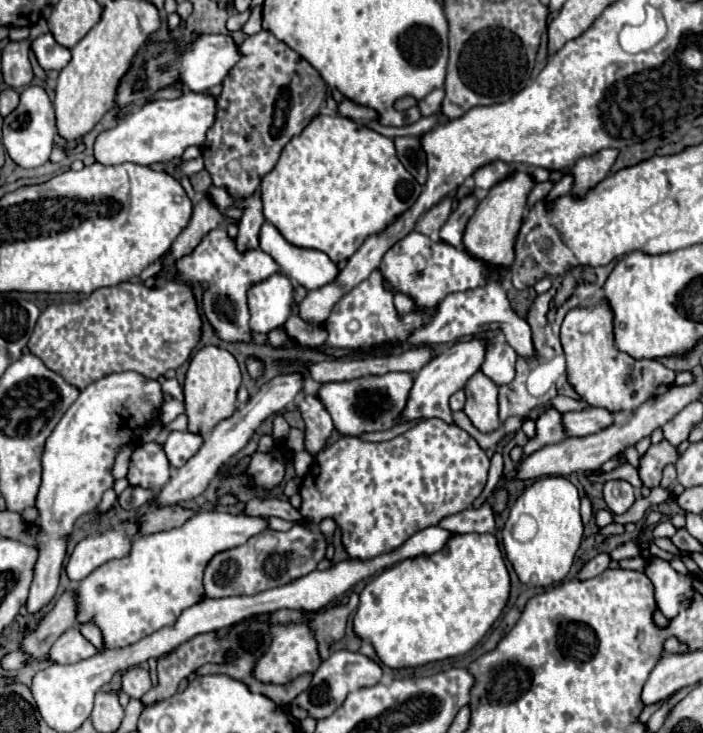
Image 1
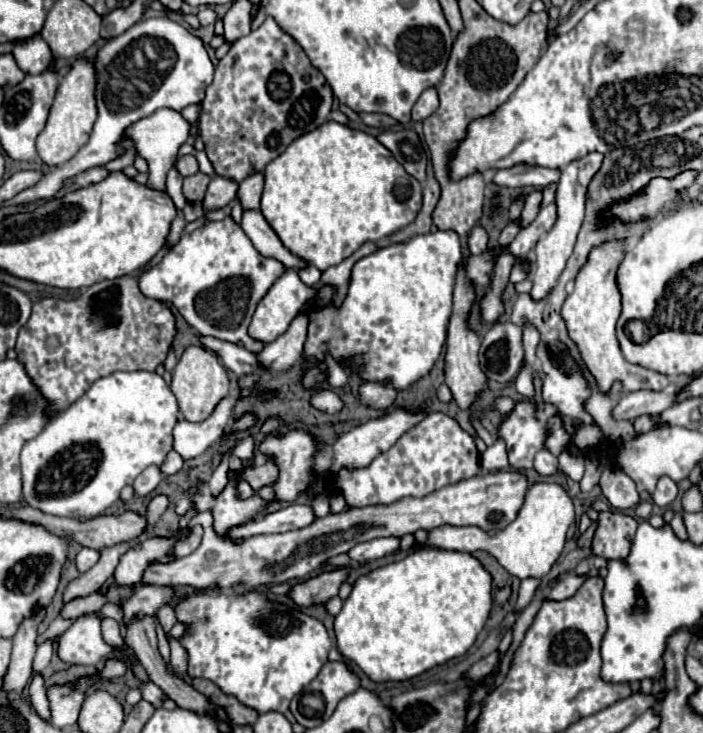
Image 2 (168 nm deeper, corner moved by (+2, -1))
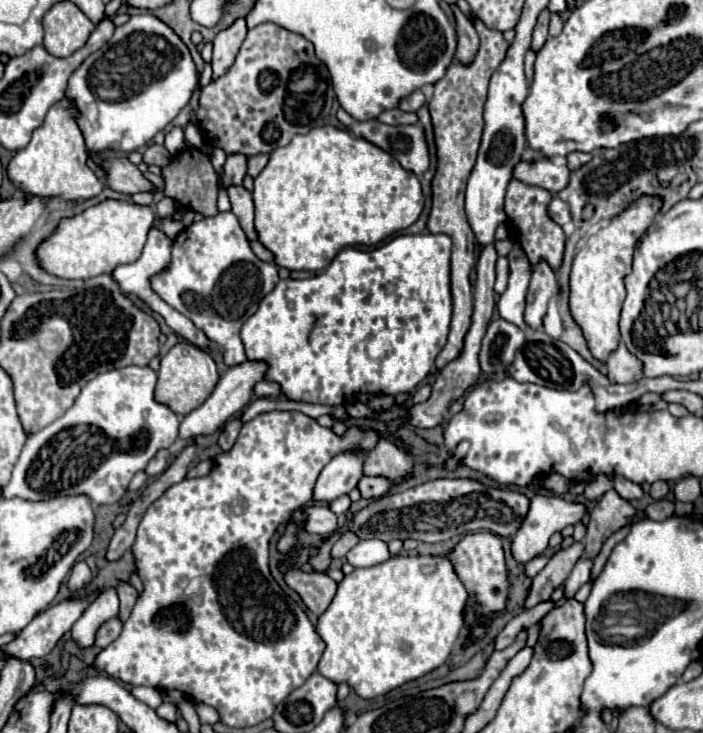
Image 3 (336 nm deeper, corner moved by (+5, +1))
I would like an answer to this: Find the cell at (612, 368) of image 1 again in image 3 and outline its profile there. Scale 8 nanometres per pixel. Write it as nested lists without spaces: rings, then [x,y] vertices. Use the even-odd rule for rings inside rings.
[[[640,196],[620,214],[616,214],[610,224],[598,228],[592,236],[588,236],[586,244],[574,258],[570,272],[570,310],[574,320],[580,324],[584,338],[588,340],[590,352],[598,360],[606,360],[606,356],[618,346],[618,320],[626,296],[624,278],[632,272],[632,256],[638,238],[654,222],[656,214],[662,210],[662,204],[664,202],[660,196]]]

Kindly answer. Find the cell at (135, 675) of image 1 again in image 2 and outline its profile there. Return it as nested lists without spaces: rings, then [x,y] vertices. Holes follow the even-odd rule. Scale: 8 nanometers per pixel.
[[[149,680],[149,682],[145,682],[145,684],[141,684],[139,686],[139,690],[141,690],[141,694],[143,694],[143,698],[145,700],[149,700],[155,708],[159,708],[161,706],[161,698],[163,698],[163,692]]]

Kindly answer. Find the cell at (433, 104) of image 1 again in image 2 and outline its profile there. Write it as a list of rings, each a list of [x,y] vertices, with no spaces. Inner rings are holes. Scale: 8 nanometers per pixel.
[[[427,88],[419,96],[415,106],[413,106],[413,114],[411,114],[413,122],[423,122],[427,116],[431,116],[437,110],[437,106],[439,106],[439,94],[437,94],[437,90],[435,88]]]

